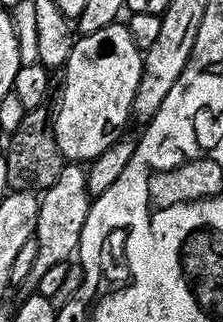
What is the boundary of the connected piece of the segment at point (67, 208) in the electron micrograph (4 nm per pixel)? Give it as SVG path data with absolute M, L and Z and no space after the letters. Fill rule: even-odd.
M66 164L60 172L59 179L51 187L46 188L41 195L40 212L34 229L34 238L38 241L38 247L36 248L36 260L25 280L27 287L37 287L40 276L44 276L48 268L61 262L69 263L75 257L80 244L80 232L84 228L84 220L88 216L92 201L86 172L85 165Z

